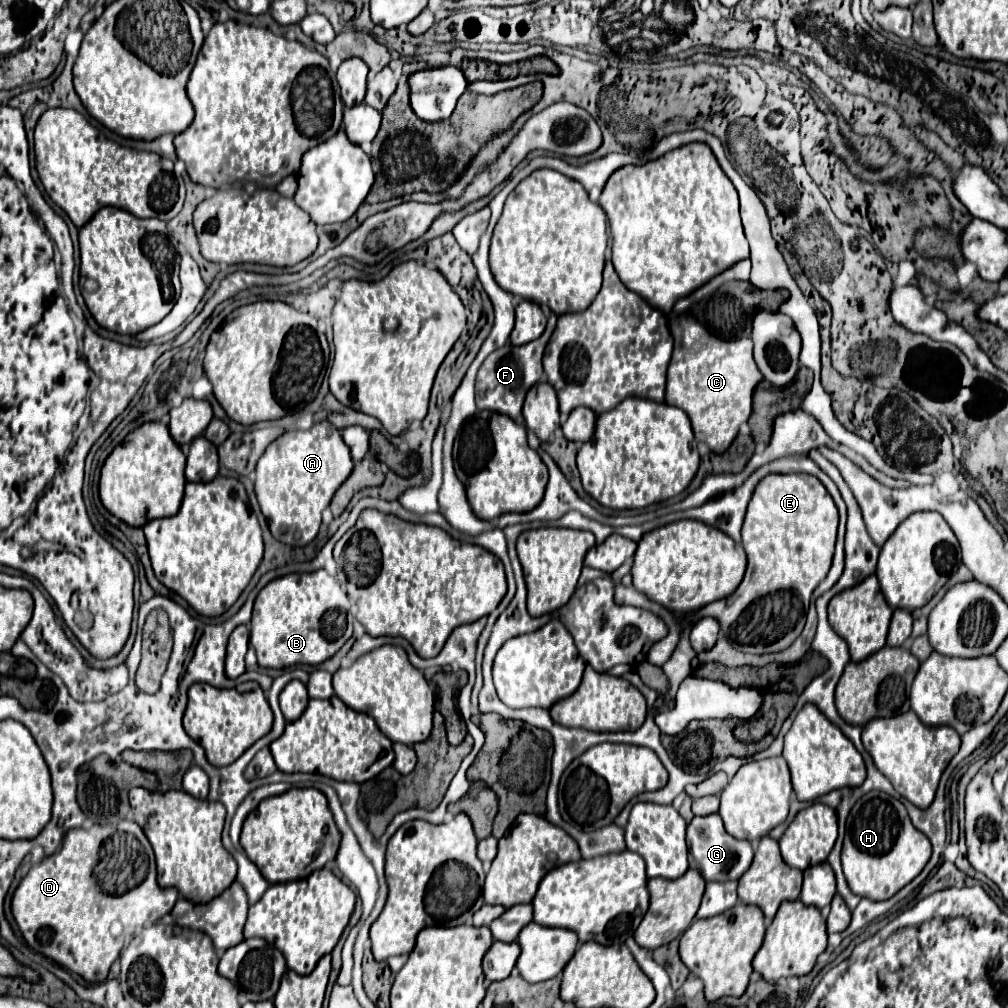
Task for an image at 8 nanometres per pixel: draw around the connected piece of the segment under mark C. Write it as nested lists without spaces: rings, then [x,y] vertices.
[[[671,312],[669,328],[674,348],[668,364],[666,404],[682,408],[692,422],[696,440],[722,454],[736,438],[740,424],[750,418],[752,392],[762,380],[752,358],[752,340],[720,340],[688,313]]]

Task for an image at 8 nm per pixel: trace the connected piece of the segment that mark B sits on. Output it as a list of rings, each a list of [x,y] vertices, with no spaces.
[[[326,570],[304,572],[304,574],[286,574],[268,582],[254,602],[252,612],[252,628],[250,628],[250,644],[256,648],[258,664],[262,668],[288,668],[294,664],[320,664],[326,658],[334,656],[344,642],[352,636],[350,622],[350,600],[342,590],[340,582],[330,576]]]

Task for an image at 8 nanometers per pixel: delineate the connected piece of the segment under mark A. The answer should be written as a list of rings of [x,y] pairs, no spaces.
[[[318,422],[306,432],[284,432],[276,438],[256,466],[256,498],[272,536],[290,546],[310,544],[318,534],[322,510],[350,472],[352,454],[334,424]]]

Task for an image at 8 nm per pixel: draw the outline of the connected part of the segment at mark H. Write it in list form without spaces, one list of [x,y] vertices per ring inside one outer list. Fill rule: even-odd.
[[[872,790],[864,794],[850,810],[842,848],[842,868],[854,894],[870,900],[892,898],[924,870],[930,854],[930,840],[914,828],[904,804],[894,796]]]

